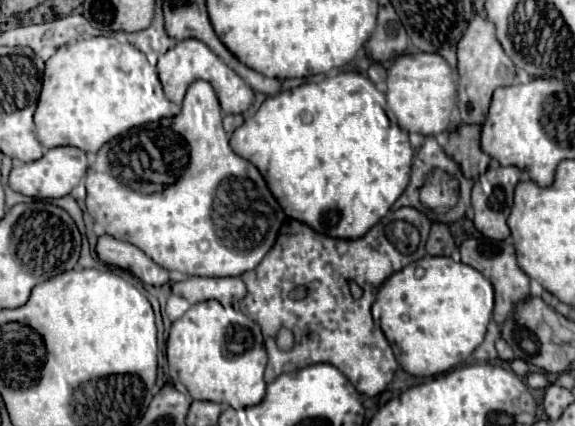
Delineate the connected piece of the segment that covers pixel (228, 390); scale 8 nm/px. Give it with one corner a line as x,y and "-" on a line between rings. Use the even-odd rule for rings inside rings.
218,300
194,304
178,318
168,336
166,356
178,380
194,400
210,400
232,408
254,406
264,398
264,368
268,362
260,326
242,312
230,310

